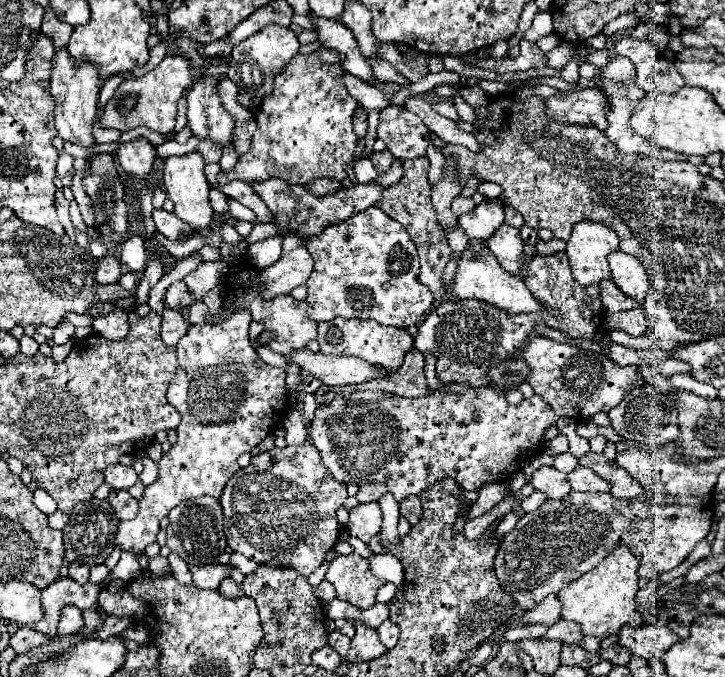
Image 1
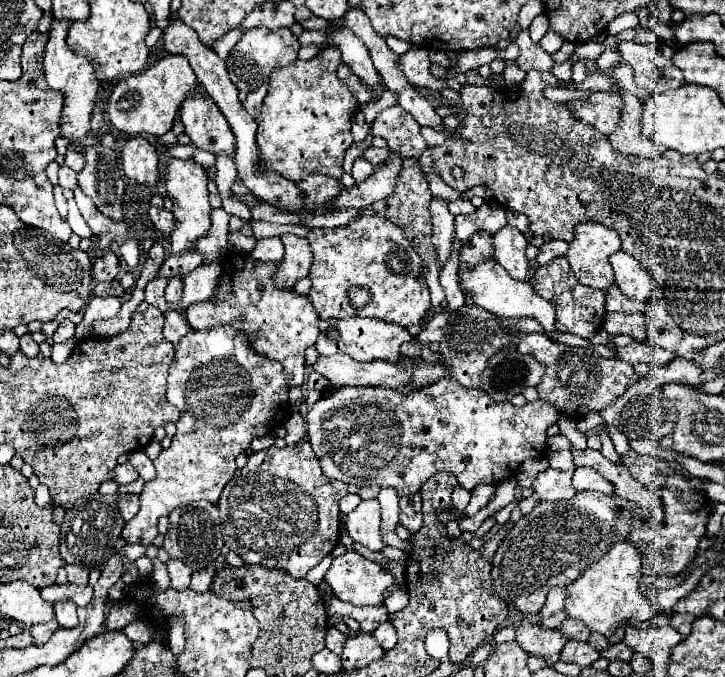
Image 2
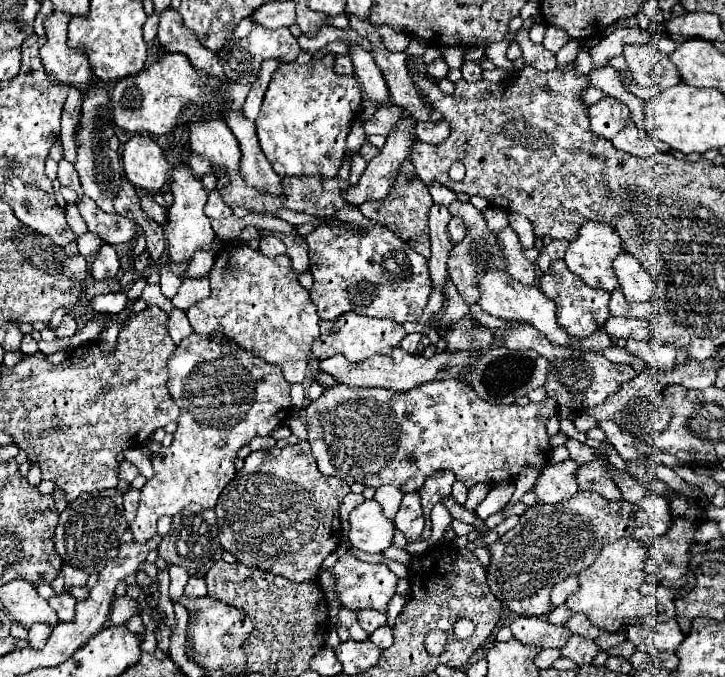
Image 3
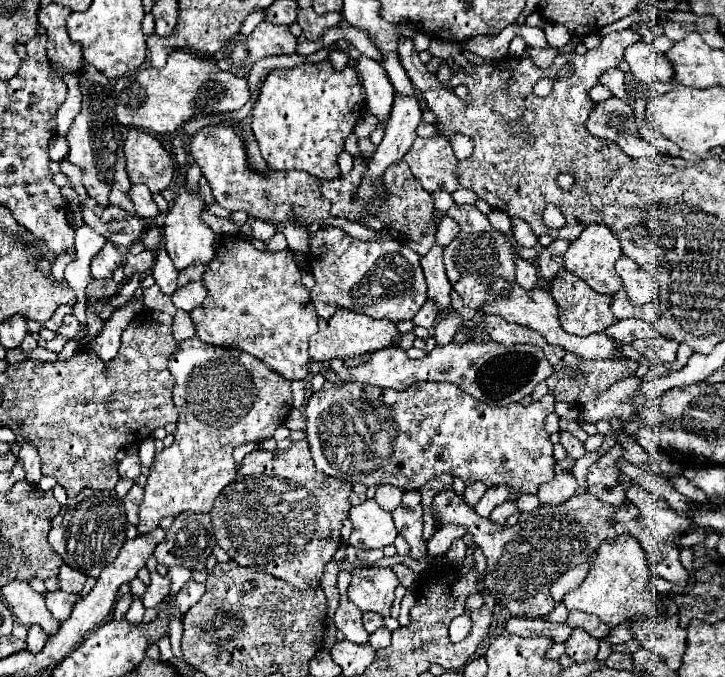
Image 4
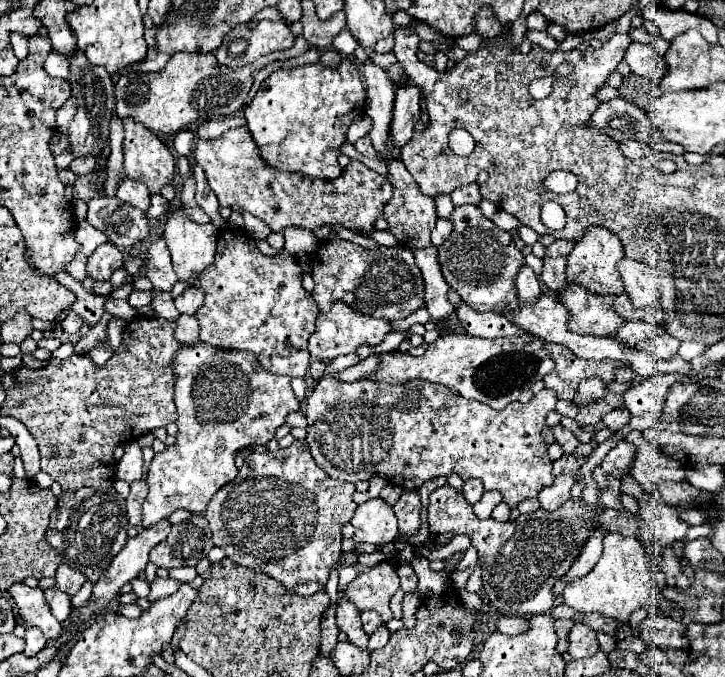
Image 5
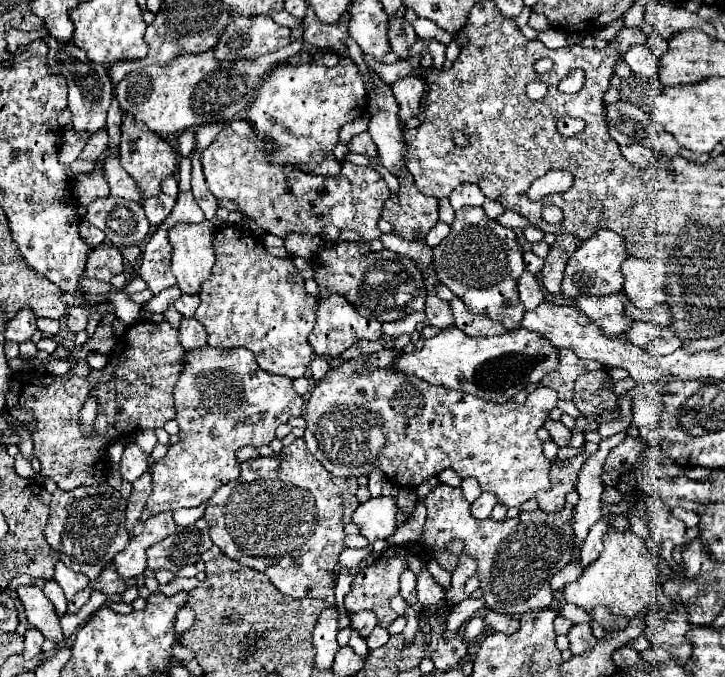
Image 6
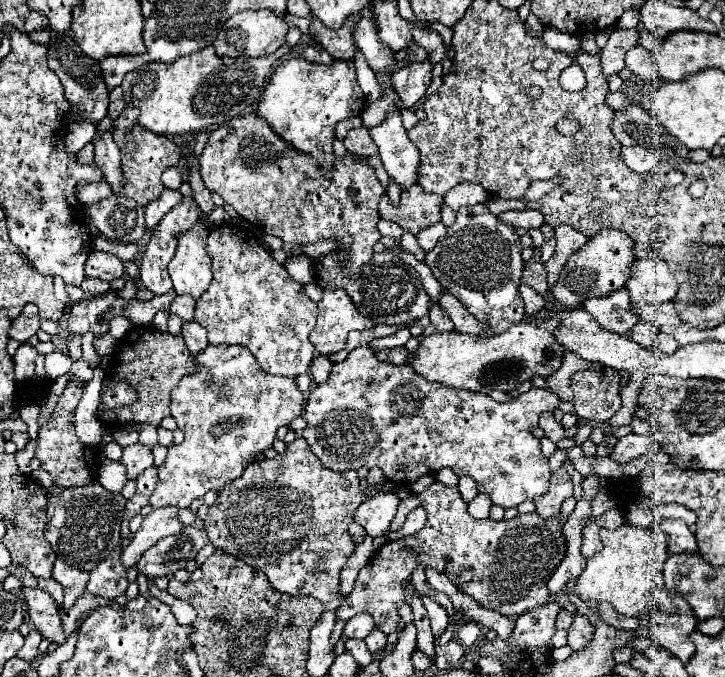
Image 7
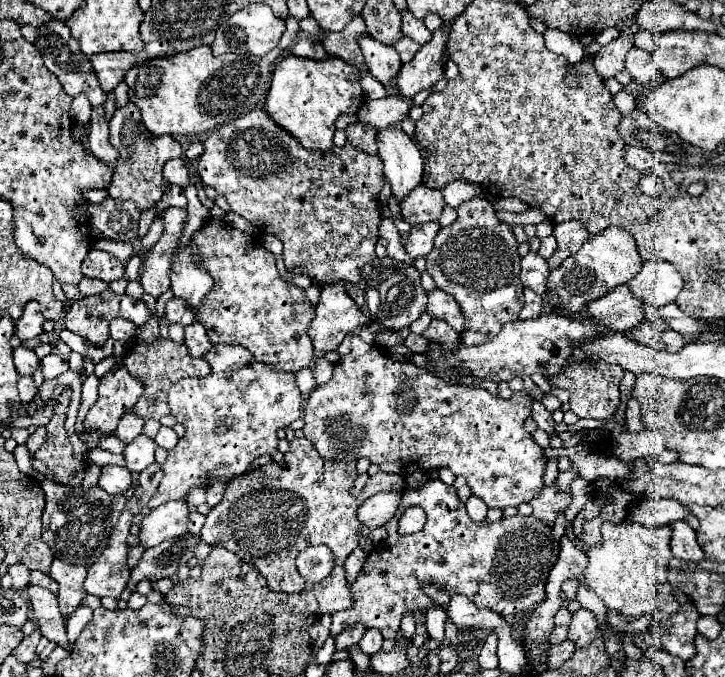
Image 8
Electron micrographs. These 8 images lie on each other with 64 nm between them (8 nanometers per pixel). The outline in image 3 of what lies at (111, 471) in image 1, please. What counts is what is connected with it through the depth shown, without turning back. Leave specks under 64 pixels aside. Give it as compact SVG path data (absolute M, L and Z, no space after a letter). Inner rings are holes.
M128 460L120 462L120 466L118 466L118 478L120 478L120 480L132 482L138 474L140 474L140 472L138 472L138 468L136 468L132 462L128 462Z

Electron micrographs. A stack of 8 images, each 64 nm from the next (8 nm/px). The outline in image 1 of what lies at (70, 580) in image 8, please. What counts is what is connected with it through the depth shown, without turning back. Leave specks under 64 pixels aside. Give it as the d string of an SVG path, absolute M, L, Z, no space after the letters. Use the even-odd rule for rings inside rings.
M70 562L70 568L68 568L68 572L70 572L70 578L78 580L80 584L86 584L86 582L88 582L88 576L90 576L90 568L88 568L88 566L84 566L84 564L78 564L78 562Z

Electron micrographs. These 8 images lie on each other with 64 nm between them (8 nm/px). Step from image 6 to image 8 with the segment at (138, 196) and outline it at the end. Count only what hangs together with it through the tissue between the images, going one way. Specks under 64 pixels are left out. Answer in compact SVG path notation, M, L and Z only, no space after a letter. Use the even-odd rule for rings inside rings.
M104 108L102 110L92 110L90 136L88 136L90 150L98 160L106 162L114 170L116 162L118 162L118 150L110 144L108 138L110 138L110 134L108 134L108 122L104 118Z

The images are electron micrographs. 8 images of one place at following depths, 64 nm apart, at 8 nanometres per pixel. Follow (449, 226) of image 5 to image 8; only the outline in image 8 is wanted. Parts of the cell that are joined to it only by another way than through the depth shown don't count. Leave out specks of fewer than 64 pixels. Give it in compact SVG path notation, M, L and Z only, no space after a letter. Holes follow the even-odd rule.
M430 222L426 226L412 226L412 232L410 232L410 238L408 242L404 242L402 246L406 248L406 252L412 256L412 258L418 258L418 256L426 256L430 250L432 250L432 244L434 244L434 238L436 234L440 232L440 224L438 222Z

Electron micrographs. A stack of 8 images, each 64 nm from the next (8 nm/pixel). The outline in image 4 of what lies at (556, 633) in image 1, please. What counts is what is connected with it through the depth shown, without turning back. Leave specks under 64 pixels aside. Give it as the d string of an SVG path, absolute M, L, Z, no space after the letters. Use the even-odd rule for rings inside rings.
M570 612L566 624L570 628L580 628L580 630L588 632L592 638L606 638L606 634L610 632L608 626L602 626L594 616L590 616L586 612Z

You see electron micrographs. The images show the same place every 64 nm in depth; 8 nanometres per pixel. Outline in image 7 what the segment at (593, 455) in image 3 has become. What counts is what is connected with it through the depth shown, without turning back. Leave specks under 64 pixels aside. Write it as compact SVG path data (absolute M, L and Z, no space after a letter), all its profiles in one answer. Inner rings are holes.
M550 412L542 414L542 418L540 418L540 428L544 430L546 438L550 438L552 442L558 442L558 440L562 440L562 438L566 436L566 432L564 432L562 424L560 424L560 422L556 422L556 420L554 420L554 416L552 416Z

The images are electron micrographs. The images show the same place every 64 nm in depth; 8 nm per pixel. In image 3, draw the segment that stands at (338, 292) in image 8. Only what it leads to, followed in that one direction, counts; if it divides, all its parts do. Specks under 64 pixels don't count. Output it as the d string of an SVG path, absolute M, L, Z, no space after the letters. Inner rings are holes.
M342 314L342 318L336 318L334 322L320 320L320 338L314 342L312 352L316 356L334 356L342 354L348 360L366 360L374 354L392 354L396 346L400 346L402 338L406 336L402 324L390 322L390 320L374 320L360 314Z

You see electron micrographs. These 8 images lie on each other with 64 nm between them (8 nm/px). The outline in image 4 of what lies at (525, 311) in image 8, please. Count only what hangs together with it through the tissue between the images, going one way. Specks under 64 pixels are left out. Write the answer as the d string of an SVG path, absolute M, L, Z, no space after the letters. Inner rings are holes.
M514 256L514 264L516 264L516 274L514 280L524 288L524 290L532 290L536 288L536 266L528 260L524 260L522 256Z

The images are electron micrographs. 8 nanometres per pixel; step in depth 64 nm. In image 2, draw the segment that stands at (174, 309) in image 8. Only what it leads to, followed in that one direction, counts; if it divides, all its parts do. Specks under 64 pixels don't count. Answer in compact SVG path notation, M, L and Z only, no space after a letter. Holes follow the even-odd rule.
M210 262L194 268L190 274L186 274L184 280L184 294L178 302L180 308L188 308L194 302L204 302L210 298L212 290L216 288L216 280L222 274L222 264Z

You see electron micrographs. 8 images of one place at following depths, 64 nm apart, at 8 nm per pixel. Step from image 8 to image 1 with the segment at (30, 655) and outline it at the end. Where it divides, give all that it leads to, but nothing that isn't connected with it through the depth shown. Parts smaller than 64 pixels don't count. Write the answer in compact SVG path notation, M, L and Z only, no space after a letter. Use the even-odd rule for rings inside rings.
M68 576L56 578L48 588L42 590L42 610L44 618L34 624L34 628L46 636L56 636L56 626L60 620L60 612L66 606L78 606L80 610L94 608L98 594L102 592L102 584L78 584Z

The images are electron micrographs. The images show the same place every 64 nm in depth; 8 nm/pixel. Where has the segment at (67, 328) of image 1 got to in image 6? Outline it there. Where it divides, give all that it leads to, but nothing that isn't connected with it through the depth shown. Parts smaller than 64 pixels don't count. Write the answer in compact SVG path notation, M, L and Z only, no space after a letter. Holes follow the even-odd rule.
M72 306L70 312L68 312L68 320L66 320L66 328L74 334L78 334L80 330L86 328L86 322L88 322L88 312L86 308L82 306Z

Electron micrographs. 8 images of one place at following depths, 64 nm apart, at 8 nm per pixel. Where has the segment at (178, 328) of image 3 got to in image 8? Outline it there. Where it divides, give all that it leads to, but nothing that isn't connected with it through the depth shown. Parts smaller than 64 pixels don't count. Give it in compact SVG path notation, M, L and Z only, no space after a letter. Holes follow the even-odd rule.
M192 322L184 330L186 330L184 332L184 344L188 346L192 358L202 358L212 348L212 344L206 336L206 328L200 322Z

